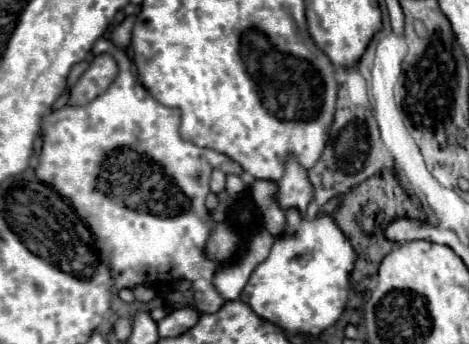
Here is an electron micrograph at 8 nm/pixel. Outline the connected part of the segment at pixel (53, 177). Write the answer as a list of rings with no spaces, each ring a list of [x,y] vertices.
[[[98,39],[94,53],[110,53],[118,61],[118,77],[112,81],[106,93],[98,95],[94,101],[82,107],[64,107],[50,111],[42,119],[44,131],[44,161],[40,153],[40,165],[36,177],[50,187],[54,187],[62,197],[66,197],[76,213],[88,223],[100,257],[110,267],[110,275],[118,291],[133,289],[152,281],[152,275],[158,281],[174,283],[186,279],[192,283],[194,305],[202,313],[216,313],[222,307],[222,297],[214,287],[214,273],[218,271],[218,261],[206,253],[214,221],[210,211],[204,205],[208,195],[208,179],[213,164],[225,164],[226,174],[246,176],[246,172],[236,162],[224,154],[212,149],[200,149],[194,143],[182,141],[178,133],[180,111],[166,107],[152,99],[152,95],[140,85],[138,77],[132,71],[132,61],[126,51],[116,47],[108,39]]]

